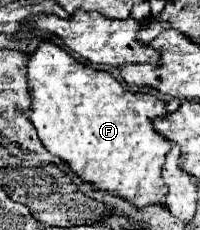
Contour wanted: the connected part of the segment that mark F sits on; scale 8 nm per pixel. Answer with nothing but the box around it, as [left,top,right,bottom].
[27,40,171,208]

